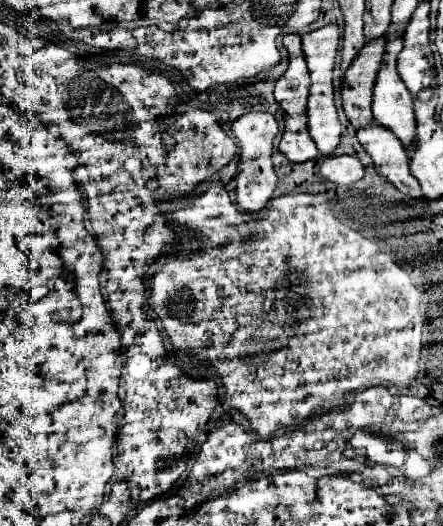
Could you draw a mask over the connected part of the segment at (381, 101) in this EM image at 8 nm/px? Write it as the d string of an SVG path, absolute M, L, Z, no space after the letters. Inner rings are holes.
M389 33L385 37L385 55L383 55L383 65L375 81L373 89L373 117L379 121L379 125L393 129L393 133L399 137L399 141L407 147L407 141L411 141L413 131L415 131L415 115L411 113L411 93L403 85L397 69L395 69L395 57L399 55L399 49L403 47L403 35L401 33Z

